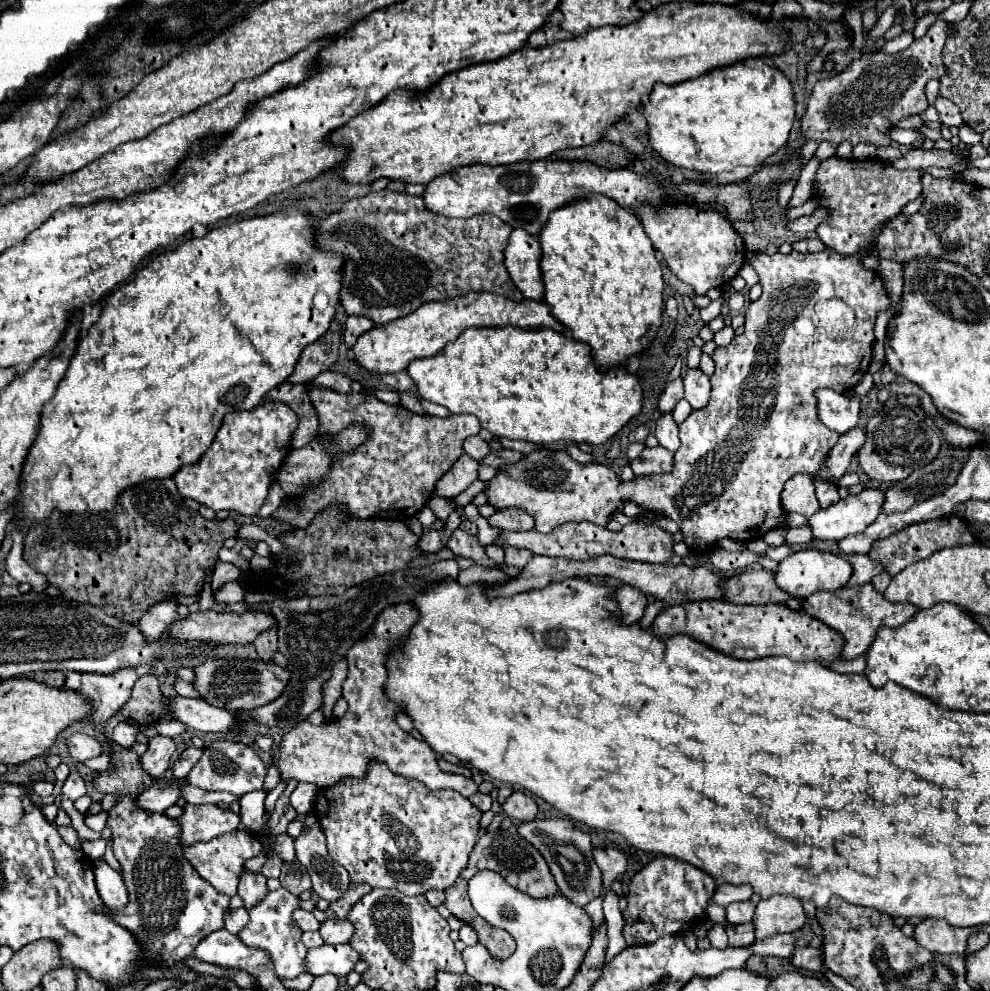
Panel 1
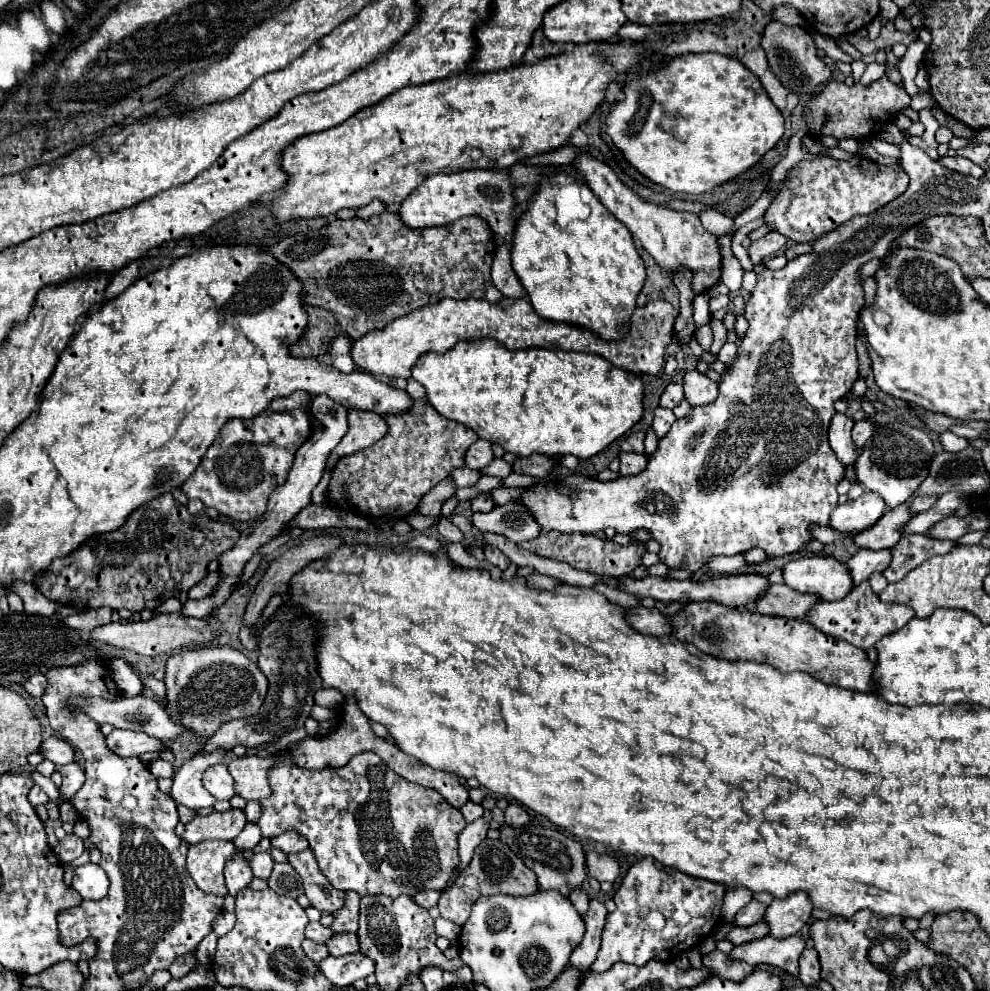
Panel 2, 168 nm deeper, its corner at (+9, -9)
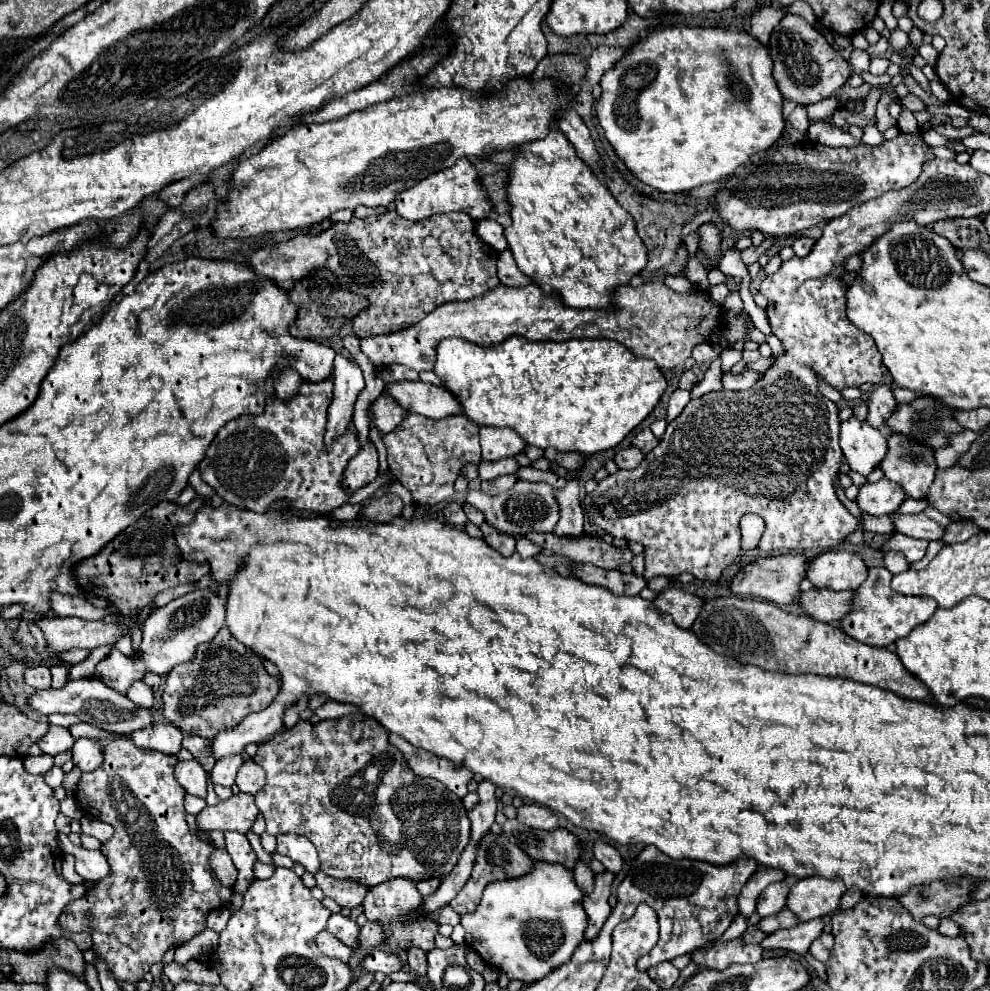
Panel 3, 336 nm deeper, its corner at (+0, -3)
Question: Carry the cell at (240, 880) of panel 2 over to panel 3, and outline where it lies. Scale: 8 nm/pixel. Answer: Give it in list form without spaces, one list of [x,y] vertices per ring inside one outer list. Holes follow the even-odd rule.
[[[224,832],[226,838],[226,850],[232,856],[232,862],[238,870],[238,880],[234,884],[234,892],[244,894],[248,890],[248,886],[254,880],[254,864],[256,864],[256,852],[252,850],[246,834],[240,832]]]

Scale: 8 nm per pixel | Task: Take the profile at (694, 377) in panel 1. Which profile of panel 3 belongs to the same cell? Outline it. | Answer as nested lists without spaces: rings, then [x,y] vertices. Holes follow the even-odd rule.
[[[746,370],[746,372],[742,372],[742,374],[724,372],[722,378],[720,378],[720,382],[722,382],[722,388],[724,388],[724,390],[746,390],[746,388],[750,388],[758,378],[760,378],[760,374],[750,372],[750,370]]]

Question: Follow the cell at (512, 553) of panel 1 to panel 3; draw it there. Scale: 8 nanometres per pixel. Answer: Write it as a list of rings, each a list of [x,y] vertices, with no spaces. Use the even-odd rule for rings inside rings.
[[[486,522],[480,526],[480,530],[482,530],[484,540],[488,542],[488,546],[492,546],[494,550],[498,550],[502,556],[512,556],[516,552],[516,538],[514,536],[502,534],[496,528],[488,526]]]

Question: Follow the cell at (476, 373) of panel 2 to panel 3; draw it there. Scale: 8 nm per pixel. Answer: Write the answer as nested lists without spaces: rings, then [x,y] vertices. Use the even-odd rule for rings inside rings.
[[[512,336],[506,338],[504,342],[500,342],[498,346],[478,346],[472,344],[468,340],[458,340],[458,338],[446,338],[438,344],[436,348],[436,364],[434,364],[434,374],[442,380],[444,388],[448,392],[452,392],[456,396],[456,400],[460,402],[462,410],[466,412],[466,416],[470,420],[474,420],[480,426],[496,426],[496,428],[512,428],[518,432],[518,436],[526,442],[526,444],[534,444],[542,450],[546,448],[556,448],[558,452],[580,452],[580,454],[594,454],[600,450],[608,450],[614,448],[616,444],[620,444],[626,434],[636,428],[656,406],[656,402],[660,400],[662,392],[666,390],[666,380],[662,376],[662,372],[658,370],[656,362],[648,360],[648,358],[636,358],[628,348],[624,348],[620,342],[614,340],[566,340],[566,342],[528,342],[522,336]]]

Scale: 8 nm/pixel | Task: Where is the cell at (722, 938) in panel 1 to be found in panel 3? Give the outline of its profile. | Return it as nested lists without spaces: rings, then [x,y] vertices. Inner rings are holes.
[[[740,938],[730,942],[716,942],[708,950],[698,950],[692,960],[702,968],[726,970],[730,964],[754,964],[762,960],[762,948],[758,944],[744,944]]]

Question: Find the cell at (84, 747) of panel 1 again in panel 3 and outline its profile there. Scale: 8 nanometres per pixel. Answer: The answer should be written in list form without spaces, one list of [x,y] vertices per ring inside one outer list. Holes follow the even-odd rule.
[[[50,726],[48,732],[40,738],[40,748],[44,754],[50,754],[50,756],[56,756],[60,752],[66,752],[66,750],[72,750],[74,746],[74,736],[62,728],[62,726]]]

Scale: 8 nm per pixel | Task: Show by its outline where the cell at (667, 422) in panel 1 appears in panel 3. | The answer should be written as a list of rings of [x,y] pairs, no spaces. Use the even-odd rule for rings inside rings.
[[[674,390],[670,396],[670,404],[668,404],[668,416],[666,420],[672,422],[674,418],[680,416],[680,412],[686,408],[686,404],[690,402],[690,392],[686,390]]]

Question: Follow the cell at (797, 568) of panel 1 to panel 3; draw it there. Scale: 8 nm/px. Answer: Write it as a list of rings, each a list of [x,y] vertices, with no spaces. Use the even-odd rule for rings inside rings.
[[[828,550],[814,556],[808,564],[806,578],[816,588],[830,590],[856,590],[868,576],[862,558],[846,550]]]

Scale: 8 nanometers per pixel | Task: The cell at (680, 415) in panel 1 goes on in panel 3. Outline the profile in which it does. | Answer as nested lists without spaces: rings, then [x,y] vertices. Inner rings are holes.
[[[714,360],[710,364],[710,368],[706,370],[704,378],[690,390],[690,398],[694,400],[694,398],[700,398],[700,396],[704,396],[704,394],[708,394],[712,390],[722,390],[722,386],[720,386],[720,374],[722,374],[720,360]]]

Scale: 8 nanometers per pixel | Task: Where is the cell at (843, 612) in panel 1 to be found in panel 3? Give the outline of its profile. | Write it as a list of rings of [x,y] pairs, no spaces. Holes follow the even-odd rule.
[[[870,568],[866,582],[854,592],[850,600],[850,612],[840,620],[840,628],[854,640],[870,646],[888,646],[900,636],[906,636],[914,626],[924,624],[938,608],[930,598],[900,596],[890,588],[892,574],[886,568]]]

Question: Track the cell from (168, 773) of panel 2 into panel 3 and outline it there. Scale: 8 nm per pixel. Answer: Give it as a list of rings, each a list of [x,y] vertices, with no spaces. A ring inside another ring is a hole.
[[[196,760],[178,762],[176,768],[174,768],[174,776],[176,776],[176,780],[182,784],[182,788],[184,788],[188,794],[206,798],[208,776],[206,776],[204,768],[202,768]]]

